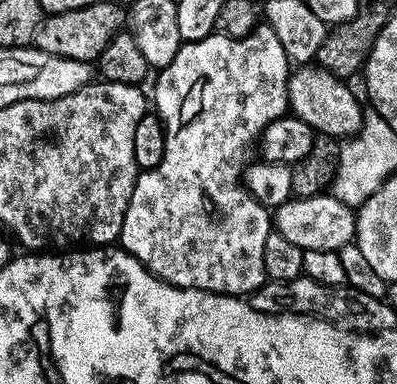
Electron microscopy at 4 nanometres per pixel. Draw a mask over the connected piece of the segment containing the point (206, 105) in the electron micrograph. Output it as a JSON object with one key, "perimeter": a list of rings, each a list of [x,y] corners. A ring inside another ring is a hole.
{"perimeter":[[[261,23],[245,37],[214,35],[205,37],[201,41],[186,41],[175,55],[175,59],[171,59],[171,63],[167,63],[167,67],[156,74],[157,86],[153,89],[153,97],[151,93],[151,101],[152,104],[153,101],[157,104],[155,112],[161,118],[165,128],[163,163],[159,163],[159,167],[154,169],[138,172],[137,182],[127,207],[127,215],[123,219],[119,245],[132,257],[139,259],[139,263],[143,263],[143,267],[159,279],[184,289],[202,289],[208,293],[224,293],[231,297],[248,295],[265,284],[267,278],[263,267],[263,243],[267,243],[267,235],[271,232],[271,213],[264,204],[256,200],[242,181],[245,168],[251,161],[249,152],[252,149],[254,152],[255,142],[260,138],[262,131],[275,119],[286,116],[289,109],[290,72],[291,62],[289,56],[283,51],[283,43],[279,43],[279,35],[271,31],[268,23]]]}

